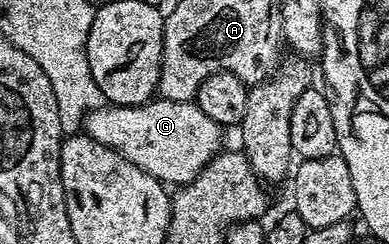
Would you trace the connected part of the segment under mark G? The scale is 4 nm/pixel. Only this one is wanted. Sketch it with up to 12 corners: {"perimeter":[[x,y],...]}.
{"perimeter":[[197,101],[103,104],[92,140],[185,186],[223,149]]}

